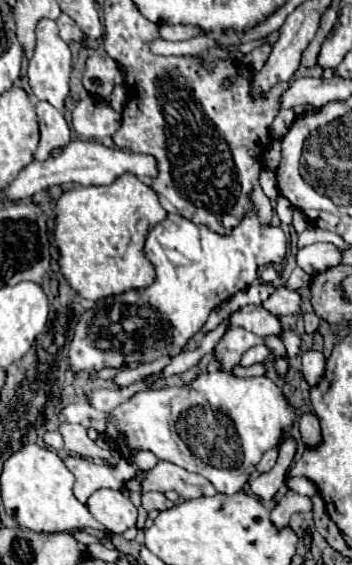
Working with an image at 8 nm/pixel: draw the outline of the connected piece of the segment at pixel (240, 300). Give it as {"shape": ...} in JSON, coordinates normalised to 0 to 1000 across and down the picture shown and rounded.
{"shape":[[[716,503],[705,506],[693,517],[676,517],[670,524],[659,524],[653,531],[631,535],[614,549],[602,549],[597,563],[585,566],[585,573],[574,577],[574,588],[608,584],[642,559],[653,559],[659,552],[682,549],[699,538],[744,538],[784,513],[773,503]]]}

